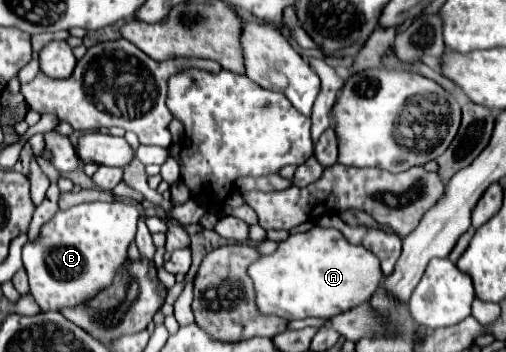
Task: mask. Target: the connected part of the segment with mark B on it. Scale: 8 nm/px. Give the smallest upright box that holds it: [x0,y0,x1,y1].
[22,203,138,311]

